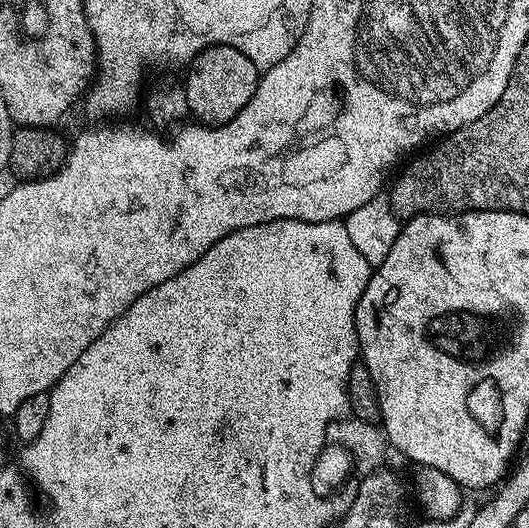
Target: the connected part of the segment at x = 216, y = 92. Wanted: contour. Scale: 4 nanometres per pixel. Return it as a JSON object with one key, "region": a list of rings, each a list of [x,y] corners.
{"region":[[[228,45],[204,49],[188,64],[185,71],[187,109],[193,118],[198,118],[195,120],[199,124],[207,127],[219,127],[232,121],[232,117],[236,117],[236,113],[240,113],[240,109],[252,101],[260,78],[256,65],[252,65],[252,61],[248,61],[240,49],[232,49]]]}

